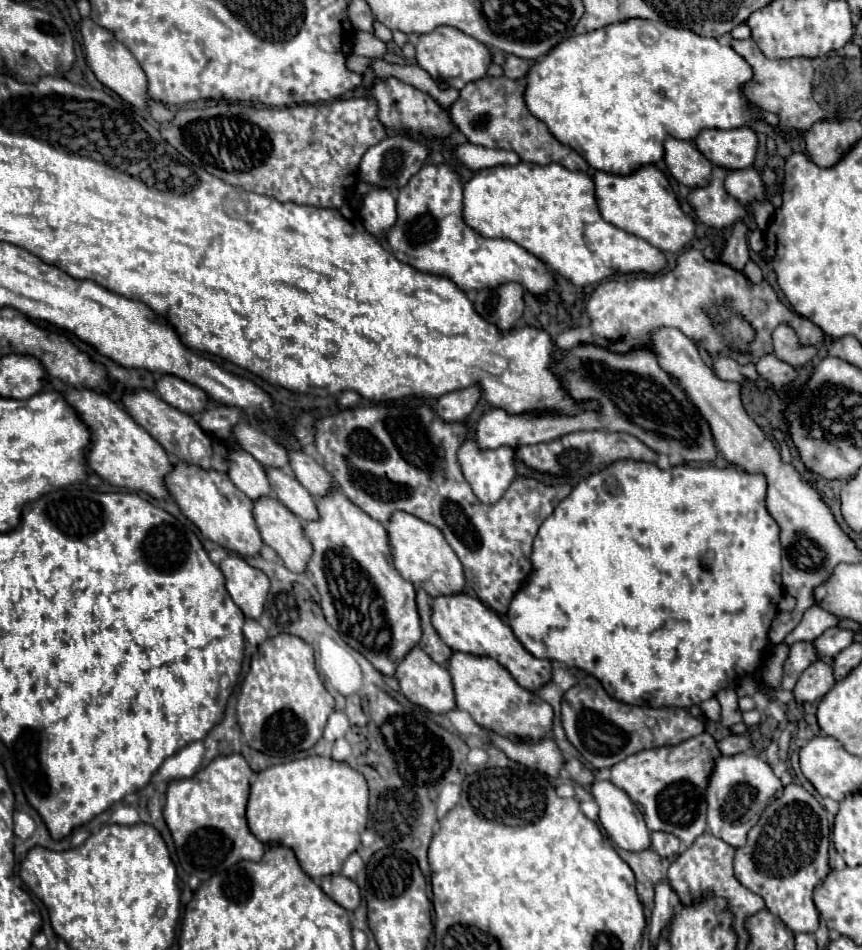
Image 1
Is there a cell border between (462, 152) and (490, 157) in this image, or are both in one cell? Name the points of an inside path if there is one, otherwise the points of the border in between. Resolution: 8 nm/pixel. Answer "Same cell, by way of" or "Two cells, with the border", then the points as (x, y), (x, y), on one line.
Same cell, by way of (475, 157)

